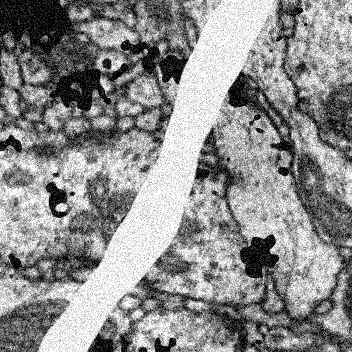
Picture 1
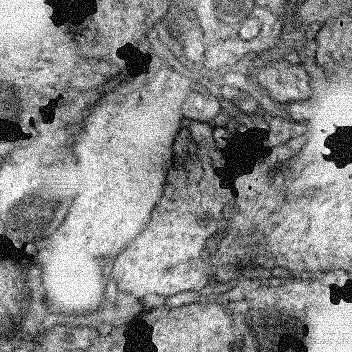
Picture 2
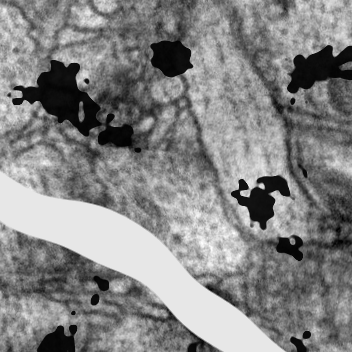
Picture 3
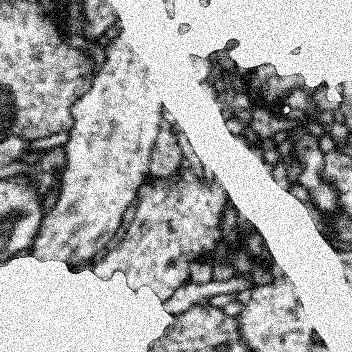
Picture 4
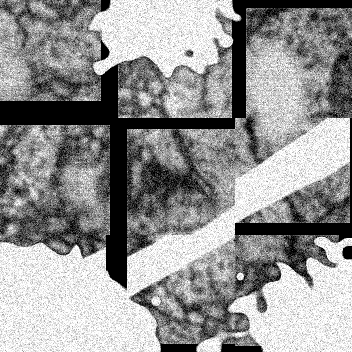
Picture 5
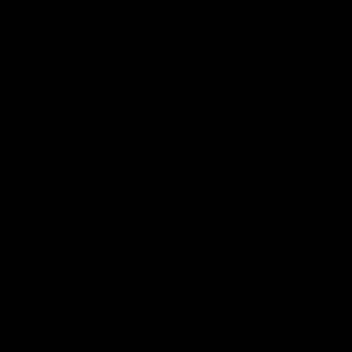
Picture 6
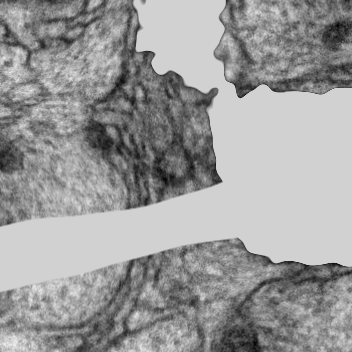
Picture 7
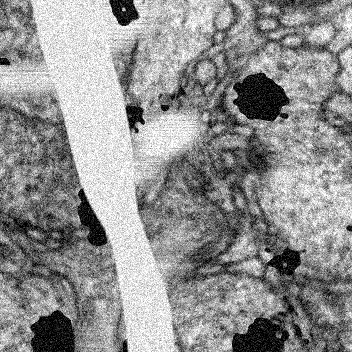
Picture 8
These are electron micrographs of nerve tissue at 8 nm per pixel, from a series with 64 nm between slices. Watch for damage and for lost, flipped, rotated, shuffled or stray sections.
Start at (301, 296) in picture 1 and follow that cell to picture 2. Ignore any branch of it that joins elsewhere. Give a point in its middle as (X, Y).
(126, 153)

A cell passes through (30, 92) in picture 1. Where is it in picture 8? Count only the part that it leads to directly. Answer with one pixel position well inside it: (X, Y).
(347, 107)

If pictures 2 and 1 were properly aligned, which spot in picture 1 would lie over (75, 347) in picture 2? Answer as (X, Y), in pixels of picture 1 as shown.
(294, 346)

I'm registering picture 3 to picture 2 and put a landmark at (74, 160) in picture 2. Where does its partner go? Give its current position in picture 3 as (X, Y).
(289, 143)

